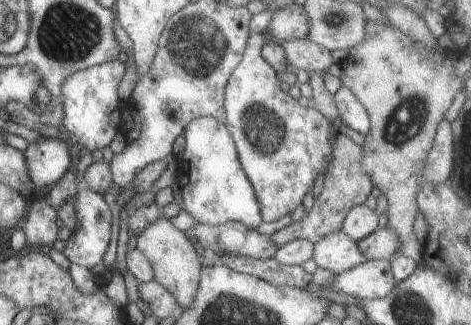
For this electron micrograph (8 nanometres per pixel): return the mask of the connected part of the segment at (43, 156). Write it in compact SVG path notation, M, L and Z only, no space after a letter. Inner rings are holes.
M42 136L41 139L29 141L29 147L23 152L27 159L29 167L29 177L33 181L34 187L38 191L46 191L52 188L63 176L70 170L75 172L71 165L70 142L61 141L61 139L52 139Z

